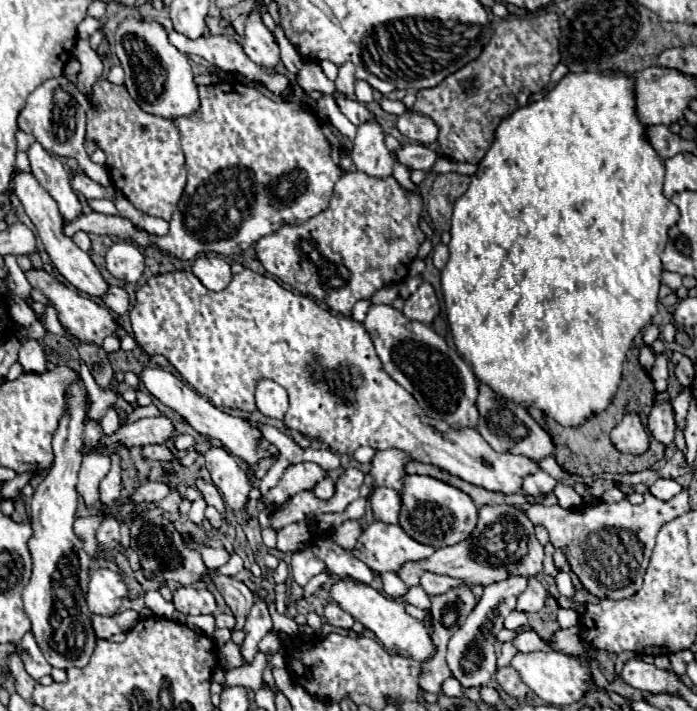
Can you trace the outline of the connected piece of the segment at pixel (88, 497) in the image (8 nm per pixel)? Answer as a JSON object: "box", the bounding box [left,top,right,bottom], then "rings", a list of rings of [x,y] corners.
{"box":[78,451,110,507],"rings":[[[92,451],[88,455],[84,455],[82,459],[82,467],[78,471],[78,493],[84,497],[88,507],[96,507],[96,503],[100,501],[98,495],[98,485],[100,481],[106,477],[106,473],[110,471],[110,459]]]}

